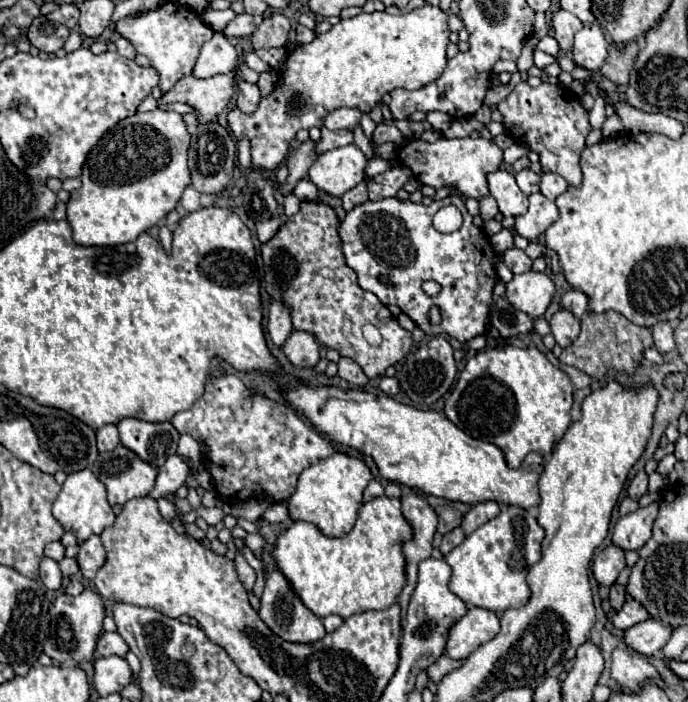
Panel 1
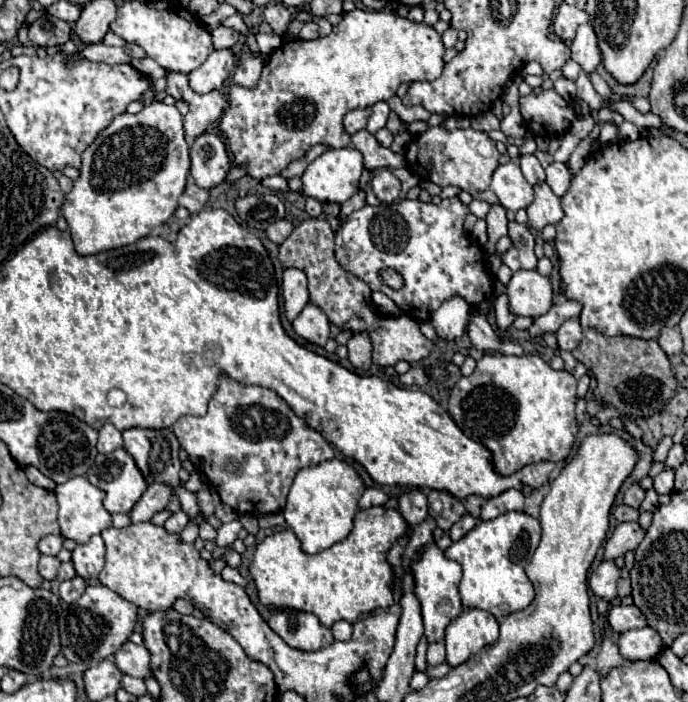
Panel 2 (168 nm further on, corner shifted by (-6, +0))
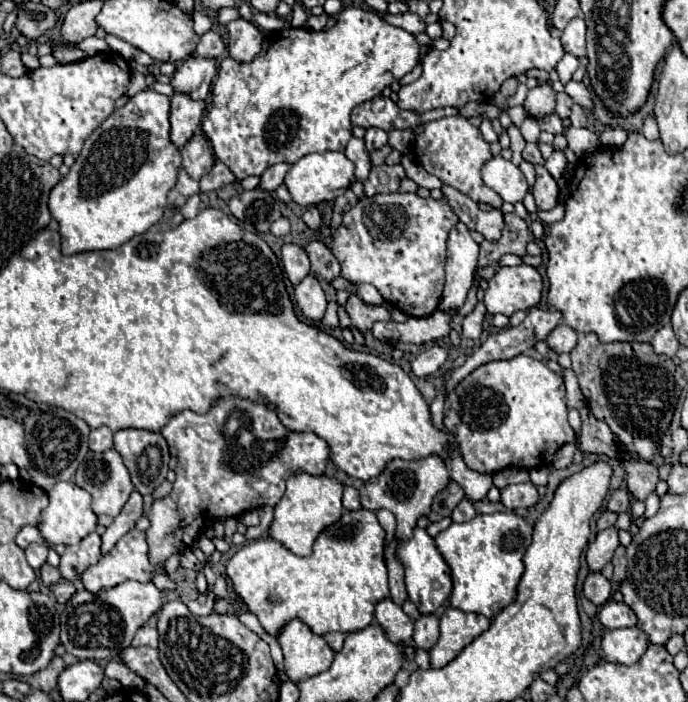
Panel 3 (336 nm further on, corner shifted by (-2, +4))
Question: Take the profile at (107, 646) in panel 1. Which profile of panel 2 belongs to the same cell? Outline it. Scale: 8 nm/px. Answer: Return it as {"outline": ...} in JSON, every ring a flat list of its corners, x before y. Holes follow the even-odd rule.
{"outline":[[126,641,126,645,122,645,122,649,114,655,116,657,116,667,132,677,152,677,150,671,150,653,144,645,136,645,132,641]]}

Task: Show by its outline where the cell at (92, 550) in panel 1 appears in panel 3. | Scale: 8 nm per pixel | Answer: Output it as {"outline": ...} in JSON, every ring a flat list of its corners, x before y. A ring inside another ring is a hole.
{"outline":[[90,533,78,545,66,547,60,559,60,573,64,579,74,581,78,579,90,565,100,561,102,557,102,539,98,533]]}

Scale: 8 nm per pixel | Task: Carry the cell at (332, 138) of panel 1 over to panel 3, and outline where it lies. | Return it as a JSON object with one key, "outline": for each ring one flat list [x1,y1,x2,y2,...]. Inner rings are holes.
{"outline":[[278,163,278,165,272,165,270,169,266,169,266,173,262,173,262,181,260,181,260,187,266,189,266,191,274,191,278,185,284,183,284,177,290,169,290,163]]}

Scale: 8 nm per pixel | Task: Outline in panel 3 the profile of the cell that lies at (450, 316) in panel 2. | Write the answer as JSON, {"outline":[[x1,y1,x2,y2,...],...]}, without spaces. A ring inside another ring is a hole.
{"outline":[[458,223,448,237,446,285,438,311,452,315,458,313,458,309,466,301,476,267,478,267,478,245,470,237,468,227,464,223]]}

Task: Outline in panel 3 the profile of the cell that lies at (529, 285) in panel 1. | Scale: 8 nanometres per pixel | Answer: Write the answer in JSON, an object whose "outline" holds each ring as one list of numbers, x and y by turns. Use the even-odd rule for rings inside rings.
{"outline":[[524,263,516,267,502,267,488,281,484,305,490,315,502,313,510,317,520,309,528,311,538,305,542,289,542,277,534,267]]}

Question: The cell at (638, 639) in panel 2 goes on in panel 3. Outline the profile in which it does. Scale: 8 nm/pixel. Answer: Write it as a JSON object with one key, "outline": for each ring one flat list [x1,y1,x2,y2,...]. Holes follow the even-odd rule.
{"outline":[[638,627,612,629,602,639,602,655,606,661,634,665,648,647,648,637]]}

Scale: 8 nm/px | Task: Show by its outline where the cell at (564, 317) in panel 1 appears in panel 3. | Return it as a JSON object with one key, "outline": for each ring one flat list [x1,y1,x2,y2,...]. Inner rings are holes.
{"outline":[[560,323,546,339,546,343,550,345,552,351,556,353,570,353,574,347,576,347,576,339,578,339,578,333,574,329,570,329,568,325]]}

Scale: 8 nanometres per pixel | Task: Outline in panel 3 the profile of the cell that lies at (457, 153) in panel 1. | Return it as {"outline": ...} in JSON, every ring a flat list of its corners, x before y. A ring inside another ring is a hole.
{"outline":[[454,115,454,117,442,117,438,121,430,121,424,127,424,133,416,137,414,147,416,161,432,175,436,175,444,185,450,185,464,195,468,195,474,201,484,201,496,209,502,207,502,199,498,193,494,193,490,187,482,181,482,165,490,161,490,145,482,139,482,133,478,127,470,125,468,119]]}

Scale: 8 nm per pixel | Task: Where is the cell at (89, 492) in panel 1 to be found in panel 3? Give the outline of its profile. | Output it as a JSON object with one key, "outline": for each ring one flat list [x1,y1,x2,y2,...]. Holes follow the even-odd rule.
{"outline":[[58,481,48,491,48,497,50,497,50,505,42,511,38,529,42,531,42,537,46,539,46,543,50,547,60,545,60,543,62,545,76,545,86,535,96,531,98,515,90,509,90,493,86,493,86,489,78,487,74,481]]}

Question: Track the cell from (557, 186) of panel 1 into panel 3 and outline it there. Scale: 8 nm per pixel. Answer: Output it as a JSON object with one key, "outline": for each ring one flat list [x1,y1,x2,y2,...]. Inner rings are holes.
{"outline":[[554,151,554,153,546,159,544,167,548,169,548,173,550,173,554,179,560,179,560,177,562,177,562,171,564,171,564,167,566,167,566,157,564,157,564,153,562,153,562,151]]}

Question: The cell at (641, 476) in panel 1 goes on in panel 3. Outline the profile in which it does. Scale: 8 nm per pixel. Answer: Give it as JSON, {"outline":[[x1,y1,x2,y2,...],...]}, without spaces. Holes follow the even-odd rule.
{"outline":[[616,489,612,493,612,497,608,499,606,509,614,511,614,513,622,513,622,511,630,509,630,501,632,501,632,495,628,493,628,489]]}

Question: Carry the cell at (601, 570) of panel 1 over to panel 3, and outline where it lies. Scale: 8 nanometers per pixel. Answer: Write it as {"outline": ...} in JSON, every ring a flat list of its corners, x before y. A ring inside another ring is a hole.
{"outline":[[598,571,598,573,590,573,584,581,584,595,596,605,604,605,610,595,612,595,612,583]]}

